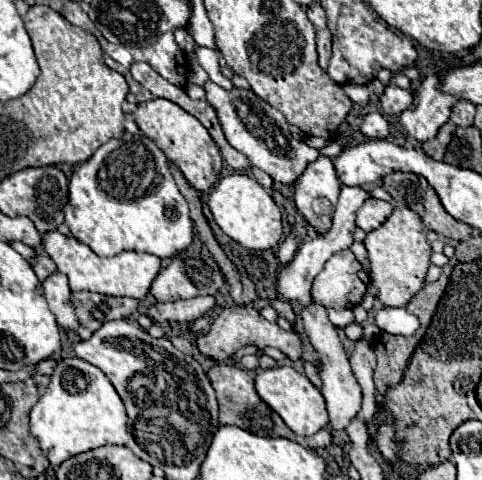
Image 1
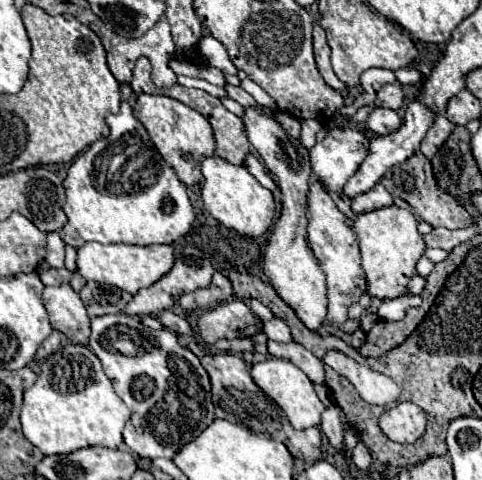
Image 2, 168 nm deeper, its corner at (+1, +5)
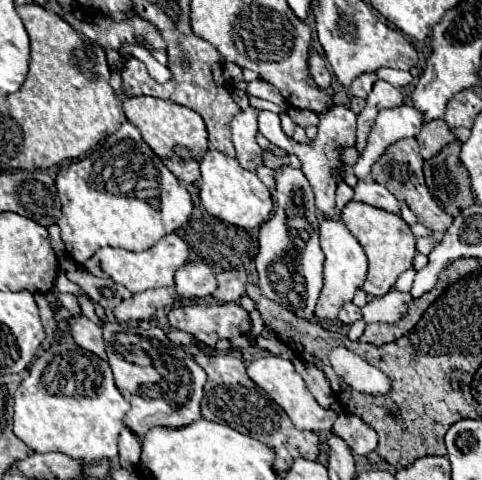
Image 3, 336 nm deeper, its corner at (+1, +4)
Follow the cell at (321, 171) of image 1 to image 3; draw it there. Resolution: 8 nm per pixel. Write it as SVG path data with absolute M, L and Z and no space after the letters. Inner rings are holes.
M319 215L319 237L321 237L321 249L325 253L325 285L321 291L321 297L317 301L315 315L319 319L337 319L339 309L349 303L357 289L361 289L365 275L367 275L367 257L361 247L361 243L351 235L351 231L345 227L341 217L327 219L325 215Z

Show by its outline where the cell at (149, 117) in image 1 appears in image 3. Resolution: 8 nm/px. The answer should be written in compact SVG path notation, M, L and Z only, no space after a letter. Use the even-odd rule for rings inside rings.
M127 97L123 101L123 113L125 117L141 131L145 143L159 155L163 165L183 183L195 183L201 173L199 173L199 159L209 149L209 139L207 139L207 127L201 119L199 113L177 105L173 101L163 101L157 97Z

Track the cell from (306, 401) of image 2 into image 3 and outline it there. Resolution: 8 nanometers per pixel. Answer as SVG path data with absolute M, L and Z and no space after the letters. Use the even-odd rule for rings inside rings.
M267 355L261 359L255 359L251 363L247 363L247 375L289 415L289 419L293 421L293 425L297 429L309 429L309 431L331 431L335 419L339 417L337 411L323 409L319 407L319 403L315 401L315 397L311 395L311 391L307 389L305 381L301 379L301 375L295 371L293 363L287 359L281 359L277 355Z

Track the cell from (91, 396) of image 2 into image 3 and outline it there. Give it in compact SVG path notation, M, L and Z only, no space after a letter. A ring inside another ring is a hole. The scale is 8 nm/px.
M69 333L41 353L15 391L13 431L35 453L59 451L85 463L117 457L117 439L129 403L113 383L105 359L81 349Z

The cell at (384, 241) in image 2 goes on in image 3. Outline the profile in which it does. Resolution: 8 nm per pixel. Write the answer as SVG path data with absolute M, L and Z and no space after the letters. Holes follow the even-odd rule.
M349 201L347 207L341 211L341 215L347 229L357 237L357 241L361 243L361 247L369 257L369 273L367 273L363 291L375 297L383 297L393 289L397 277L413 265L413 257L417 249L415 249L415 237L409 225L397 213L389 213L357 201Z

